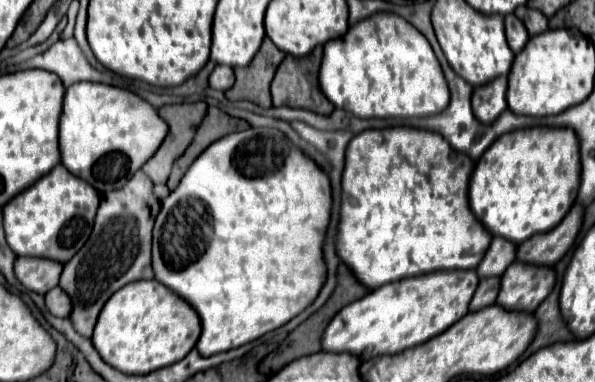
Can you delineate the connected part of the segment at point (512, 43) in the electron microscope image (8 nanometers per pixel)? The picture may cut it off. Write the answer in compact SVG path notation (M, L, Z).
M506 16L504 18L504 24L506 24L506 38L508 38L508 46L512 48L512 52L520 52L520 48L524 48L524 44L528 42L528 32L524 28L524 24L514 16Z

